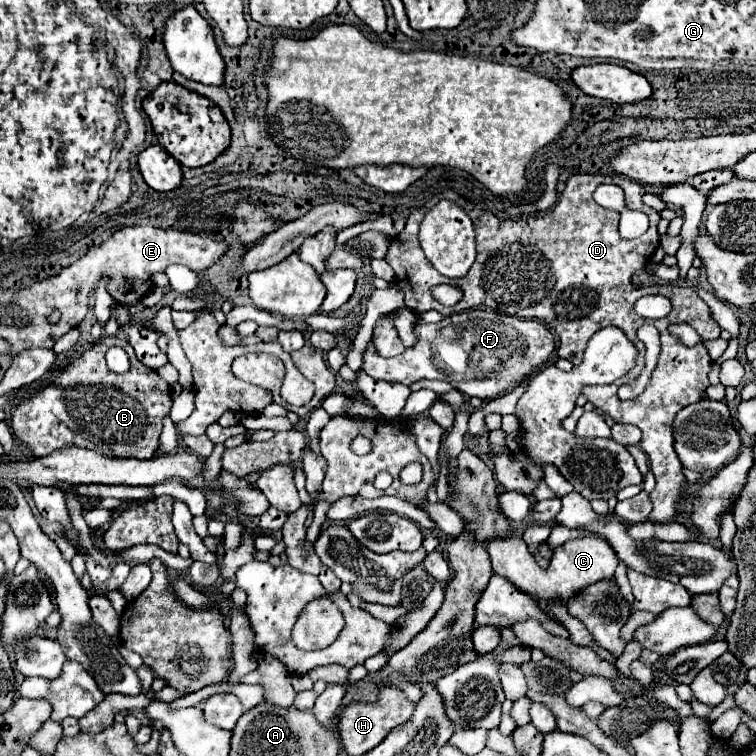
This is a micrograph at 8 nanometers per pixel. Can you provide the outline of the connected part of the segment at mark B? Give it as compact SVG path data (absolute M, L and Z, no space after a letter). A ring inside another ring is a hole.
M102 337L76 357L52 385L14 407L12 431L26 443L32 457L42 457L68 445L92 447L94 443L94 449L100 449L100 453L148 459L158 451L162 419L170 413L170 407L170 385L136 359L130 343L118 337ZM112 345L122 347L130 357L130 369L122 375L112 373L106 365L104 355ZM90 435L94 435L94 441Z

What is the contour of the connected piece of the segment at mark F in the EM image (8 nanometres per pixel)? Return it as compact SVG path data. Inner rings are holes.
M462 311L444 317L440 323L418 323L416 329L422 329L422 337L398 357L384 359L370 345L364 353L362 369L382 381L412 385L418 379L440 379L448 381L466 397L496 399L530 375L534 367L546 363L556 347L554 335L544 323L494 311Z

